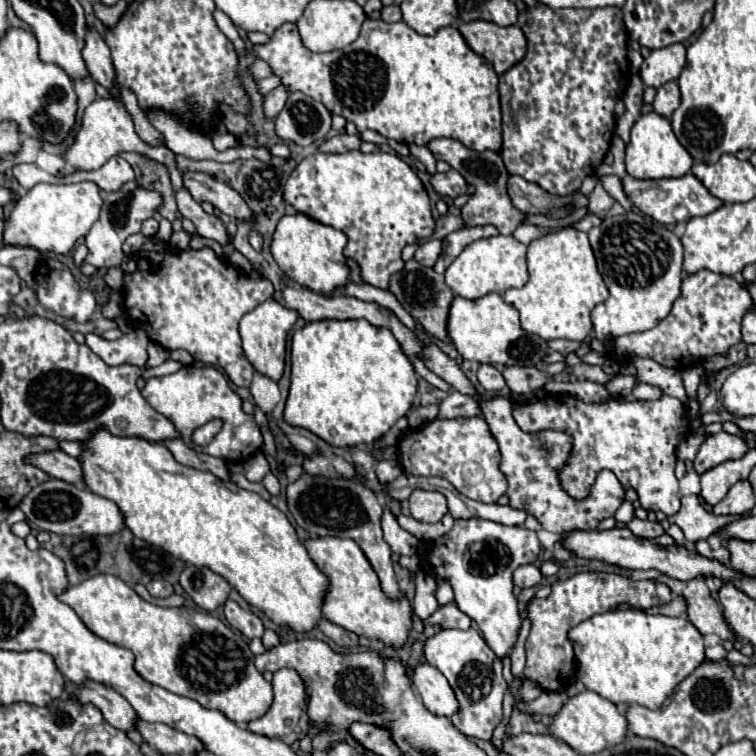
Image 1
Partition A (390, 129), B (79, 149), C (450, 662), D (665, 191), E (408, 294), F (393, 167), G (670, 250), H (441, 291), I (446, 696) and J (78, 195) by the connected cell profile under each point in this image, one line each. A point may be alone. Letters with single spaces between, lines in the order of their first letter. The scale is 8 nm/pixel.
A
B
C
D
E H
F
G
I
J

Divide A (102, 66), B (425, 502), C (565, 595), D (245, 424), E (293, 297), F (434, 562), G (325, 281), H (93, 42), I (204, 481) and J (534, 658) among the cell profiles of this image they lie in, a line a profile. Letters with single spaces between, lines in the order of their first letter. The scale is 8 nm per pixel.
A H
B
C J
D
E
F
G
I

